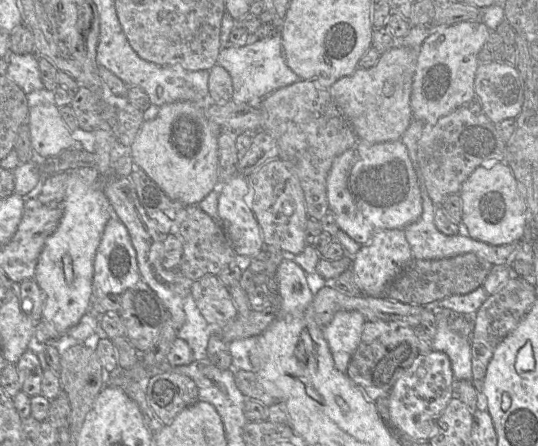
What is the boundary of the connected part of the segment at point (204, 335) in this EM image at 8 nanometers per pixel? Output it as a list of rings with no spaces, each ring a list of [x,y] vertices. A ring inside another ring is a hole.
[[[188,295],[183,309],[186,320],[177,332],[177,337],[185,340],[192,353],[192,360],[207,358],[207,344],[210,336],[219,331],[220,327],[213,327],[200,313],[194,299]]]

